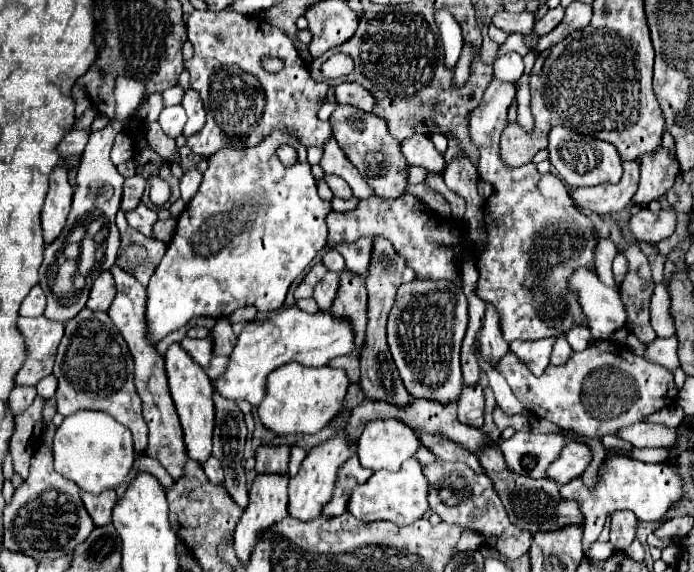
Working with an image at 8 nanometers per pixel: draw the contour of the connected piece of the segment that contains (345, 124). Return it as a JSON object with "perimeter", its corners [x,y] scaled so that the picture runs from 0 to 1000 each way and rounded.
{"perimeter":[[[487,184],[476,205],[478,236],[487,247],[490,260],[501,274],[501,281],[519,299],[519,306],[530,316],[542,344],[571,348],[585,337],[588,313],[588,281],[576,267],[576,250],[565,240],[556,212],[539,198],[524,198],[507,184]]]}

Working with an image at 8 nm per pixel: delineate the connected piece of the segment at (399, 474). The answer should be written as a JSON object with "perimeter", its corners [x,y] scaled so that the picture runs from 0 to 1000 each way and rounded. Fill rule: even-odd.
{"perimeter":[[[594,799],[594,802],[582,806],[576,823],[571,823],[571,827],[565,827],[565,823],[542,823],[527,844],[516,848],[504,862],[504,876],[501,876],[499,893],[507,897],[519,911],[562,911],[568,918],[591,918],[599,907],[614,900],[614,893],[617,893],[617,872],[614,869],[617,869],[617,837],[608,827],[608,813]]]}

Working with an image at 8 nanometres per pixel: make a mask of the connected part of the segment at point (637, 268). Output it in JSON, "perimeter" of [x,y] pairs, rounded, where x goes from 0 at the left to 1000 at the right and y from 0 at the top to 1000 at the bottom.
{"perimeter":[[[916,425],[899,428],[896,442],[902,446],[908,470],[893,498],[893,516],[905,544],[905,579],[914,582],[925,600],[939,600],[945,593],[945,582],[937,568],[937,519],[942,505],[939,477],[937,477],[937,460],[925,435]]]}

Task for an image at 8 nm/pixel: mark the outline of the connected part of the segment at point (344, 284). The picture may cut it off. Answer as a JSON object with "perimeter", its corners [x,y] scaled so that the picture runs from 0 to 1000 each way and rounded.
{"perimeter":[[[493,474],[487,519],[481,523],[476,547],[481,554],[501,554],[501,561],[513,568],[513,614],[516,617],[524,603],[524,582],[527,582],[527,565],[530,565],[527,533],[530,533],[530,519],[527,519],[524,488],[510,477]]]}

